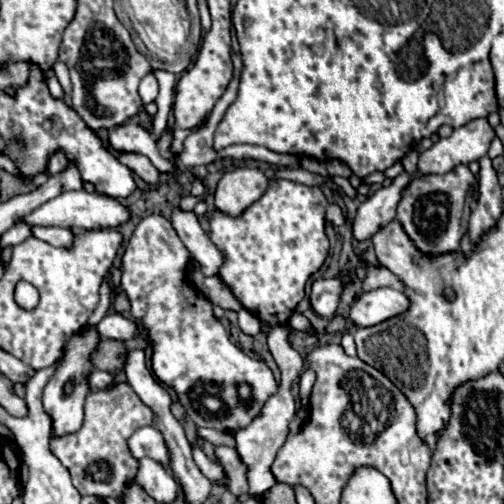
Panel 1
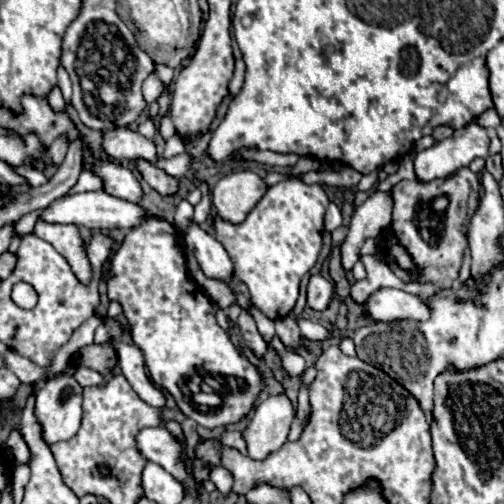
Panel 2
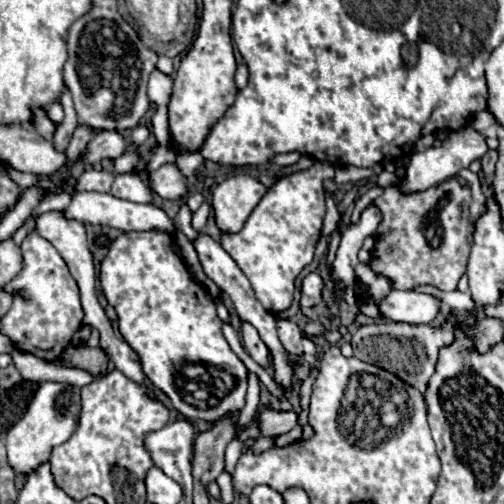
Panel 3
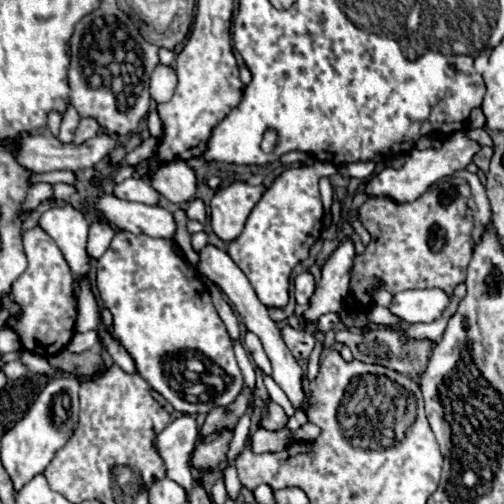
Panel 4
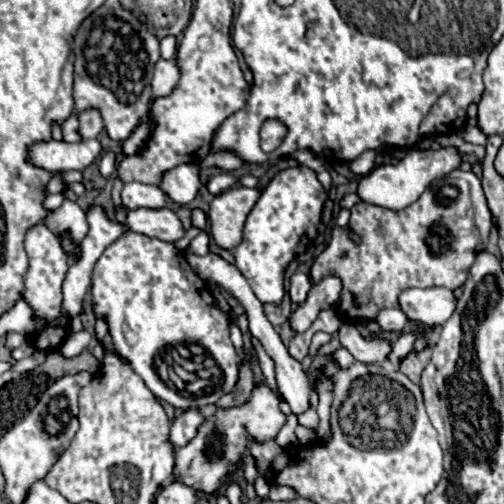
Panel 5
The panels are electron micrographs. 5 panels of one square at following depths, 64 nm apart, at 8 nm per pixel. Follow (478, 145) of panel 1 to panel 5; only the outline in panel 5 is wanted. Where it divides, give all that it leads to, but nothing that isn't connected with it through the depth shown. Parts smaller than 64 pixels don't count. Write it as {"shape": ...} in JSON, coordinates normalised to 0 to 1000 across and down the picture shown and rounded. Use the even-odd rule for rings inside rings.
{"shape":[[[905,290],[869,294],[869,298],[825,298],[821,294],[786,329],[782,325],[750,329],[730,349],[722,349],[710,361],[710,389],[722,401],[746,405],[746,409],[762,409],[774,417],[798,417],[813,409],[817,401],[825,401],[857,357],[885,349],[889,341],[913,333],[913,325],[917,325],[917,306]]]}

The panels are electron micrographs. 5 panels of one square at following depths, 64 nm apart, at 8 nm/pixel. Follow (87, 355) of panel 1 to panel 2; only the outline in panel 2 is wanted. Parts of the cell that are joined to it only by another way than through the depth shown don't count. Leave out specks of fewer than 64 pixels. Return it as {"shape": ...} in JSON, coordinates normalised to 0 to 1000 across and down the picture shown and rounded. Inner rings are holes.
{"shape":[[[139,718],[131,726],[131,734],[119,738],[111,750],[95,754],[91,766],[71,786],[71,829],[75,829],[75,837],[87,849],[87,873],[95,881],[107,881],[107,877],[119,877],[119,873],[135,873],[159,849],[159,833],[163,833],[163,766],[147,750],[151,730],[155,726]]]}

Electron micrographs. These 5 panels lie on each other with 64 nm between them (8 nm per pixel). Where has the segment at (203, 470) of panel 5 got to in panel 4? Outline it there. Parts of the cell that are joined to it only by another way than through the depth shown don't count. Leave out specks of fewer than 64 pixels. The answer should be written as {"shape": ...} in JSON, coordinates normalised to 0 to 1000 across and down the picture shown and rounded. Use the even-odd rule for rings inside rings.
{"shape":[[[536,798],[532,802],[532,829],[520,833],[520,845],[528,853],[556,853],[556,849],[563,849],[567,833],[571,833],[571,825],[563,821],[563,813],[548,798]],[[444,853],[437,861],[421,861],[405,873],[397,873],[381,897],[377,921],[389,933],[425,933],[433,929],[444,913],[448,913],[448,893],[452,893],[452,877],[460,869],[460,857]]]}

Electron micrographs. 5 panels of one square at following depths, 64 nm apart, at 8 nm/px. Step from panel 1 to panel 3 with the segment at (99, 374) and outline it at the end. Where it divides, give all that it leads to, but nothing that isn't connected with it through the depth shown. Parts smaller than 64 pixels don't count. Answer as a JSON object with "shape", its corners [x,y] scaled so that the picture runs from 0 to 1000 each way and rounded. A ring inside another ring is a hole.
{"shape":[[[28,694],[24,698],[24,722],[32,726],[32,734],[44,742],[44,754],[56,758],[135,758],[135,762],[151,762],[151,766],[171,766],[183,762],[183,754],[190,754],[190,746],[183,746],[179,738],[167,738],[159,730],[135,730],[135,726],[115,726],[91,714],[75,714],[63,702]]]}

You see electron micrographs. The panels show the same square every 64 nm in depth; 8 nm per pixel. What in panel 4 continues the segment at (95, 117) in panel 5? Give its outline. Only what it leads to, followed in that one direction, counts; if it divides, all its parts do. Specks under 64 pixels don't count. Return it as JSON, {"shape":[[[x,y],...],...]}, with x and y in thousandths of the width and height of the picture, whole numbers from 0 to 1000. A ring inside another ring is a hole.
{"shape":[[[163,234],[163,238],[159,238],[159,250],[155,250],[151,262],[147,262],[147,282],[143,282],[143,286],[159,290],[159,286],[167,286],[171,278],[179,278],[183,270],[190,270],[194,262],[198,262],[198,250],[194,250],[190,238],[183,238],[183,234]]]}

